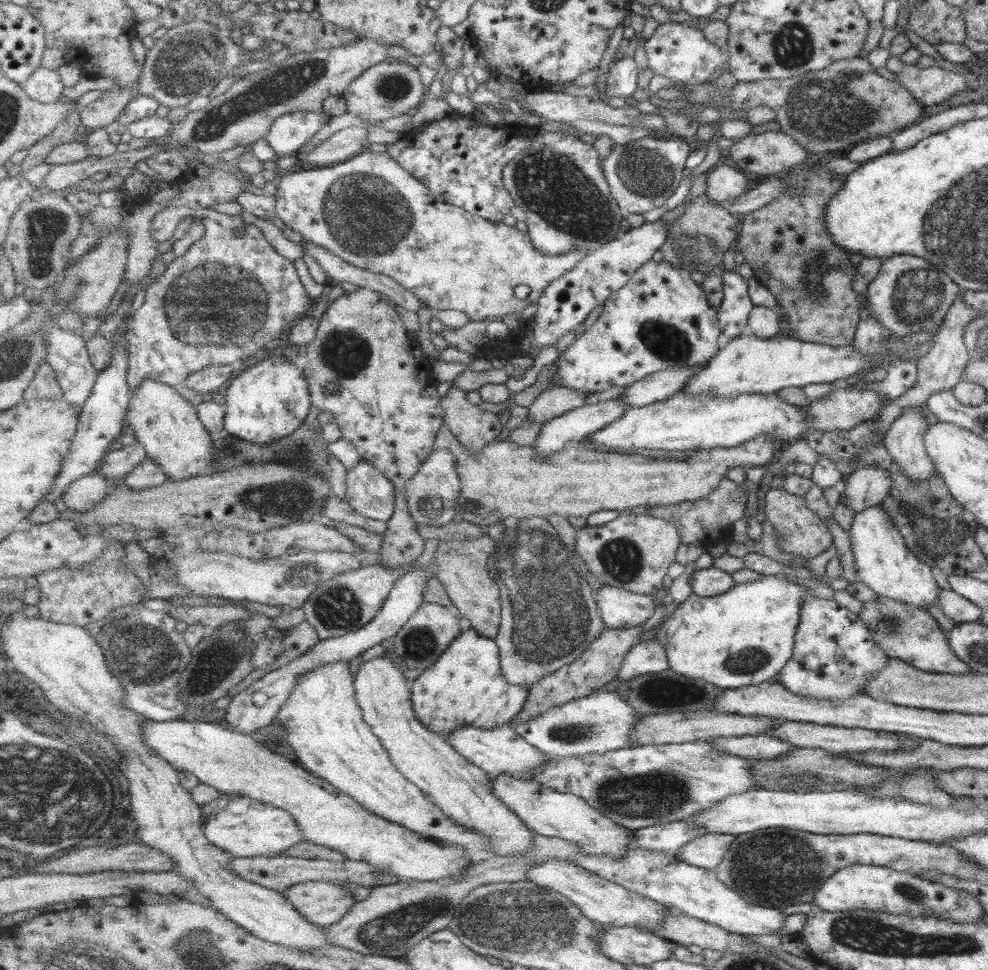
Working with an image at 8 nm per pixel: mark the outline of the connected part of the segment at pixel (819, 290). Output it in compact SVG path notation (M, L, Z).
M813 165L812 167L801 166L793 169L791 171L787 171L784 173L786 180L788 180L788 184L790 186L794 186L792 190L794 190L794 194L791 191L787 191L781 199L773 199L771 202L768 202L765 206L758 208L757 210L748 212L741 216L741 226L743 226L743 230L745 230L745 226L751 230L751 234L755 234L753 236L753 240L736 240L736 245L734 246L735 250L741 252L744 258L744 262L749 264L753 276L773 295L773 298L776 300L779 308L782 310L784 314L785 324L787 324L787 328L785 331L780 331L779 334L784 337L796 339L804 342L813 342L819 345L827 345L827 346L845 346L851 345L856 342L858 339L856 335L856 327L858 324L858 313L860 312L860 295L855 292L851 287L851 279L853 275L856 273L856 265L852 265L849 263L849 255L851 252L833 244L833 241L830 239L828 232L824 230L824 208L827 204L827 201L837 192L839 189L840 183L843 178L838 178L837 175L826 171L826 168L823 165Z

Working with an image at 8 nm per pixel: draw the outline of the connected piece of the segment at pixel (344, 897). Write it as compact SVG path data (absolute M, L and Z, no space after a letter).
M305 882L283 894L305 918L324 927L339 922L356 904L351 886L343 888L333 882Z

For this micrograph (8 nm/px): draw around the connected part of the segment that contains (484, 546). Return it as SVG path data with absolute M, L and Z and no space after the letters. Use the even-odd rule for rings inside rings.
M489 534L467 540L441 540L432 562L438 566L438 579L445 585L450 599L464 619L479 634L495 639L502 623L501 591L490 573L490 558L497 555L498 540Z

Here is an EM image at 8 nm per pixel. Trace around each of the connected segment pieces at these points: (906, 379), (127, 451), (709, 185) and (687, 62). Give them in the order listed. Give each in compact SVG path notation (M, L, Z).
M899 359L886 364L885 367L887 368L885 377L881 381L873 381L866 386L877 395L885 395L889 403L915 385L917 370L915 370L915 363L901 362Z
M139 442L117 450L109 450L97 472L110 484L115 480L124 479L129 472L145 461L147 456L145 447Z
M727 161L713 165L706 172L704 194L717 203L732 201L746 190L745 176L729 168Z
M678 22L657 24L650 28L651 36L645 41L647 66L654 74L660 74L677 84L692 85L711 80L713 70L728 61L728 54L721 53L725 48L709 42L699 28Z

